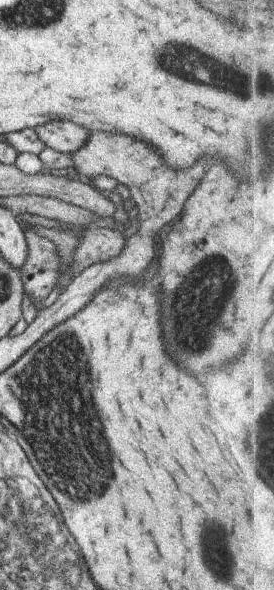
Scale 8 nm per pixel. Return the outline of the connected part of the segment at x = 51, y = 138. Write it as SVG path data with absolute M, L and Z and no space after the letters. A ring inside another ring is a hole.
M47 122L34 129L45 147L70 155L82 147L90 135L85 128L75 126L73 122Z

